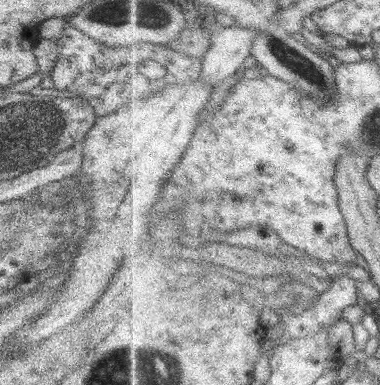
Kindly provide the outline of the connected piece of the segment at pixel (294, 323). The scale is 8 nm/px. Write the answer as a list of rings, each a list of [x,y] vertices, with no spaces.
[[[341,275],[331,283],[330,290],[322,294],[317,305],[309,305],[309,310],[305,310],[301,316],[293,316],[293,312],[285,308],[283,324],[291,338],[307,338],[331,329],[339,321],[341,313],[352,305],[357,306],[360,293],[357,280],[350,275]]]

